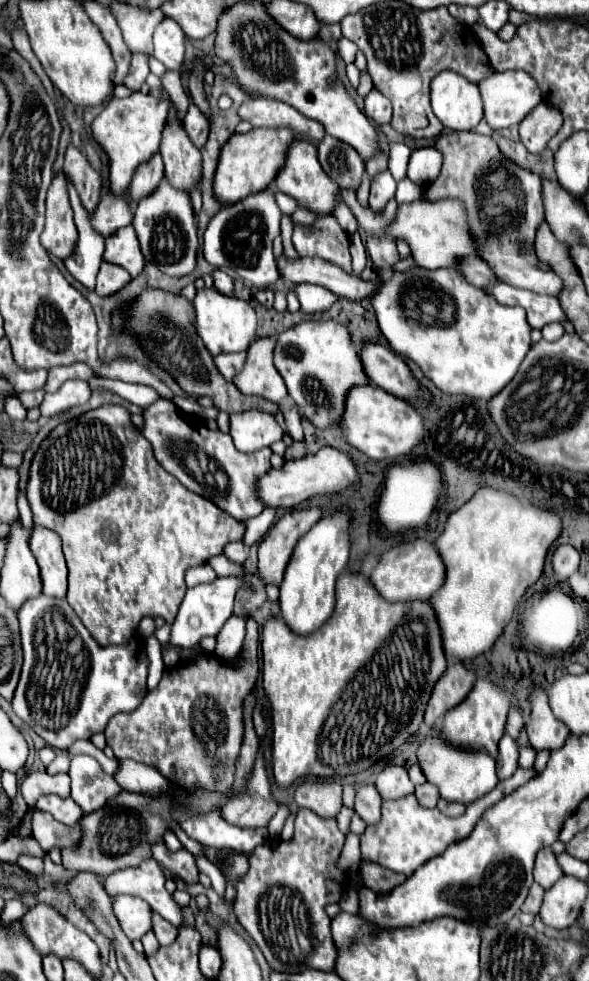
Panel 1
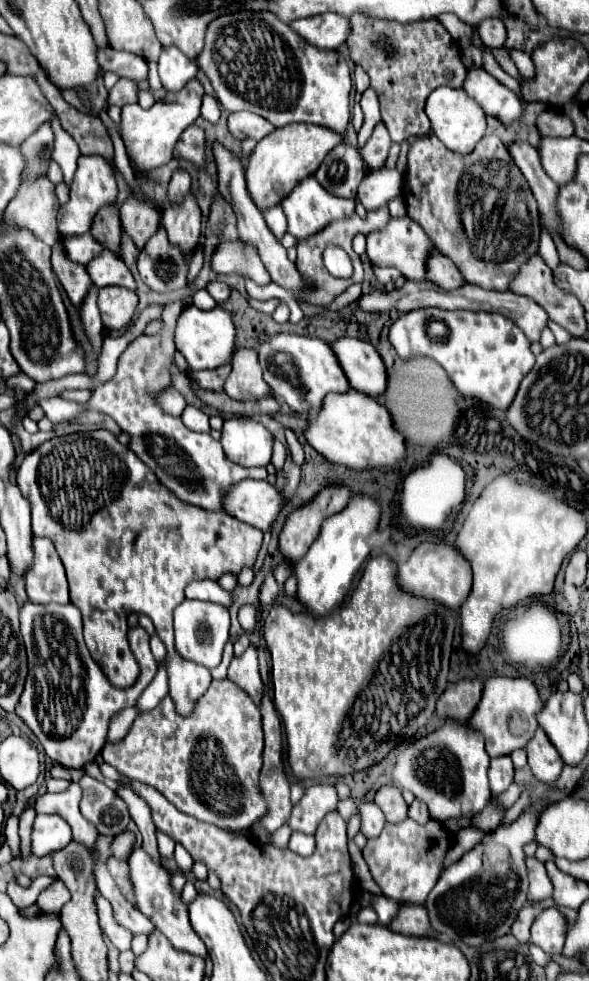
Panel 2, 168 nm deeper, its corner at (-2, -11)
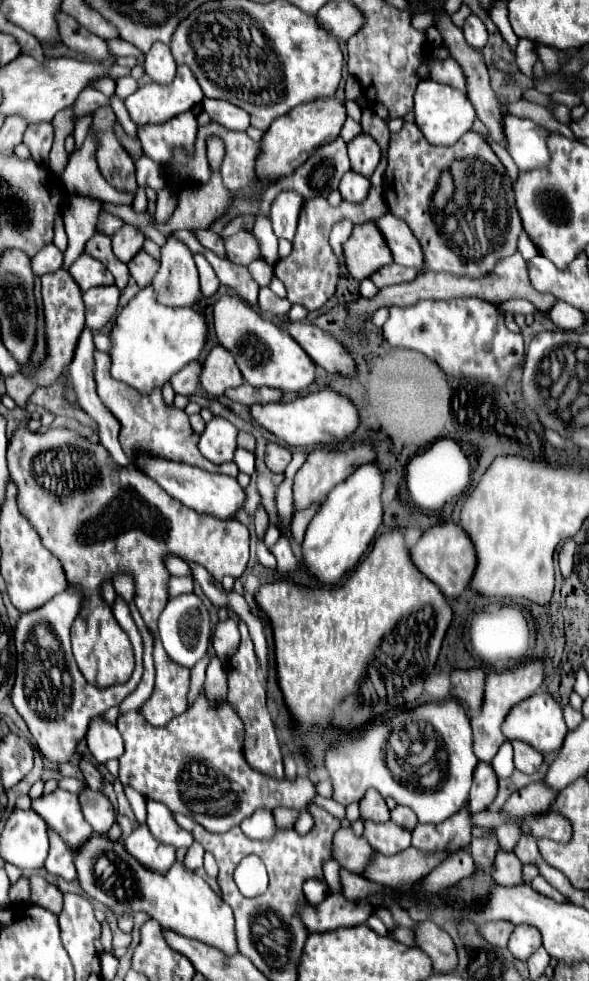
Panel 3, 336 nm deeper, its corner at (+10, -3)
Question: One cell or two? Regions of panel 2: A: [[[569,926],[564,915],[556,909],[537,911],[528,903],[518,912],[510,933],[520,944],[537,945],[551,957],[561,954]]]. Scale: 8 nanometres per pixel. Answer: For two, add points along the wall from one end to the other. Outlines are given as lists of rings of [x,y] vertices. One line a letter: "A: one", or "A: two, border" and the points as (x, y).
A: two, border (538, 911), (529, 928), (529, 943)

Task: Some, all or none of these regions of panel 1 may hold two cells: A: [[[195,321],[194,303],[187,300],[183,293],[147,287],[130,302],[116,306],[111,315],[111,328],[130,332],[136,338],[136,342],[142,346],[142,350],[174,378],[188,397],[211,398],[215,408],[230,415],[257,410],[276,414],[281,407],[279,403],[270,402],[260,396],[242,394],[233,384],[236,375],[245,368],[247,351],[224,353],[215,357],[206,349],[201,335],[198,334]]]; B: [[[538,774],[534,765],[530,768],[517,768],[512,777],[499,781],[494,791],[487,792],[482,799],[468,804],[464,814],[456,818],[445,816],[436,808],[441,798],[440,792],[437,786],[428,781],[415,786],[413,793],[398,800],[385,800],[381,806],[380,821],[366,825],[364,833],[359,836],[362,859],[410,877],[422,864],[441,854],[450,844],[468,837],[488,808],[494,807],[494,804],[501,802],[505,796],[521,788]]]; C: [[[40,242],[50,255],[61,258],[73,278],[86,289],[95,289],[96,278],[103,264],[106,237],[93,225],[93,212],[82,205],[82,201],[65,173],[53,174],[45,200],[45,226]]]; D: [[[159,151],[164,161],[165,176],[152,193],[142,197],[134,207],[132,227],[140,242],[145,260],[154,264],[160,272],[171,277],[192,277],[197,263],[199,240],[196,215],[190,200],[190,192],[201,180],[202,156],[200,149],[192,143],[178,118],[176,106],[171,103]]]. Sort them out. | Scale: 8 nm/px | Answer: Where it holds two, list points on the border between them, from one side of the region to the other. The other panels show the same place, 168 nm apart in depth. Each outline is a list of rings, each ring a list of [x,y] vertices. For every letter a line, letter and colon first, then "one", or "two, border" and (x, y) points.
A: two, border (214, 356), (213, 359), (217, 369), (227, 379), (232, 381)
B: two, border (413, 792), (422, 805), (430, 808), (435, 807)
C: two, border (68, 180), (66, 187), (76, 228), (76, 238), (71, 253), (64, 260)
D: two, border (165, 174), (165, 177), (173, 185), (178, 188), (184, 188), (189, 193)

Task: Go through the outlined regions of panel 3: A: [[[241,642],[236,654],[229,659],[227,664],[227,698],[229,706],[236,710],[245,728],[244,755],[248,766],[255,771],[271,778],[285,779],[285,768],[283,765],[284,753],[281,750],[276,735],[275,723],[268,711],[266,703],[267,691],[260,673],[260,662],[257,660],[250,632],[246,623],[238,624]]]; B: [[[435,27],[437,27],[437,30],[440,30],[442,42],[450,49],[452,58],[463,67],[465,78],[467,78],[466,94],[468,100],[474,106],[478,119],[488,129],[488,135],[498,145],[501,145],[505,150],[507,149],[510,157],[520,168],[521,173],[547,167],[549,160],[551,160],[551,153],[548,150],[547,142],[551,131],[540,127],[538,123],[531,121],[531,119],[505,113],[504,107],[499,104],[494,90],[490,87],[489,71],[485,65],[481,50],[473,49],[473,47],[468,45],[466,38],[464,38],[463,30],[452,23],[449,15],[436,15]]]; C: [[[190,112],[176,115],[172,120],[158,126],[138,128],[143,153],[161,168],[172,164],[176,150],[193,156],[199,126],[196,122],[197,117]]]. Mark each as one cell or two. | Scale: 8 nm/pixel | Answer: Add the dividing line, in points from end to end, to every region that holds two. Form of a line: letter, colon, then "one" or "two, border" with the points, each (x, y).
A: one
B: two, border (505, 113), (503, 116), (503, 133), (507, 148)
C: one

